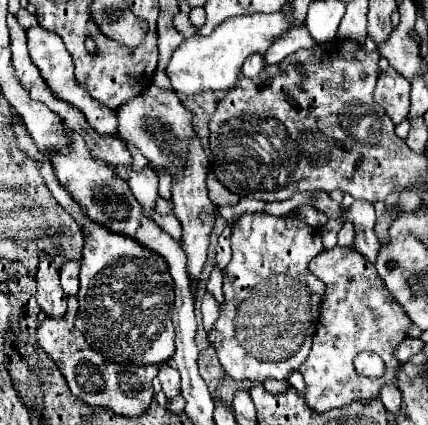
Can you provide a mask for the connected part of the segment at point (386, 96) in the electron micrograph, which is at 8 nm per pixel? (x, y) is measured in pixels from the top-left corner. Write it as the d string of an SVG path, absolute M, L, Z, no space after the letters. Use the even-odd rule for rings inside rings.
M393 67L381 73L375 87L375 101L385 109L395 125L399 125L409 113L411 83L405 81Z

